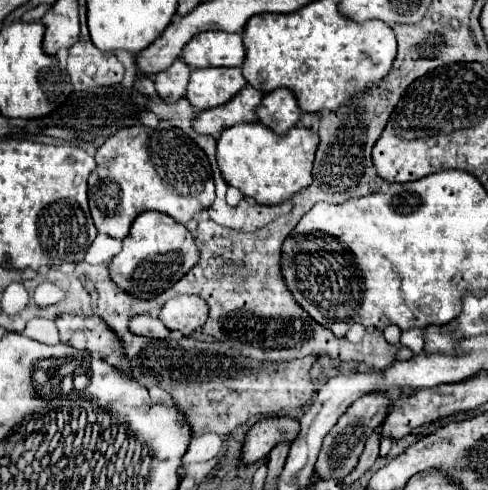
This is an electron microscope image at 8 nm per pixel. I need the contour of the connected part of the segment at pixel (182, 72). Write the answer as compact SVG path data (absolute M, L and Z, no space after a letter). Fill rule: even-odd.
M176 59L170 69L154 75L156 91L164 99L164 103L176 103L184 97L186 85L190 77L190 67L184 63L184 59Z

